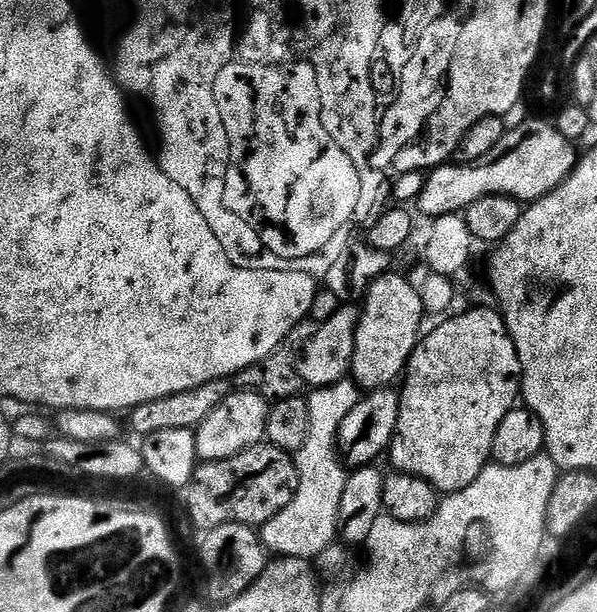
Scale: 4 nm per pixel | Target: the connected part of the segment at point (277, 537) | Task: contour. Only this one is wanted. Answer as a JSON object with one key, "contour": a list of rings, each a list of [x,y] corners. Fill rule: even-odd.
{"contour":[[[344,379],[332,385],[312,388],[306,394],[309,407],[309,435],[305,443],[294,454],[295,466],[299,472],[299,486],[294,499],[262,526],[261,540],[264,548],[276,556],[314,560],[323,550],[332,546],[338,538],[339,508],[341,494],[349,473],[341,460],[339,432],[345,415],[357,407],[361,390],[354,380]]]}

